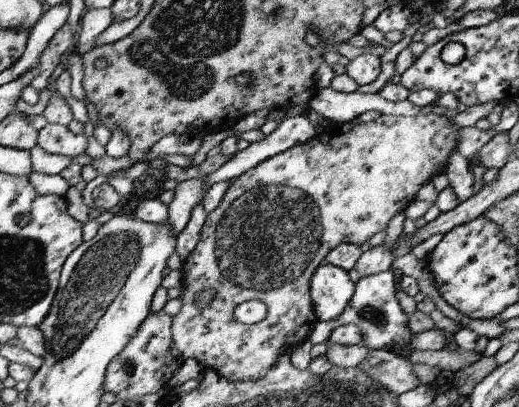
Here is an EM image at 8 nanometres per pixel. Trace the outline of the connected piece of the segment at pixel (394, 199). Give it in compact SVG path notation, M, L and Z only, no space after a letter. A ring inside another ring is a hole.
M430 113L429 115L412 116L393 116L382 114L375 121L355 123L354 120L337 124L331 123L328 127L318 132L312 139L306 143L291 147L286 151L280 152L275 156L261 161L256 167L245 171L241 176L234 178L232 184L228 187L218 207L206 216L206 221L200 232L200 241L196 244L194 251L187 257L182 265L183 274L181 301L182 307L177 315L172 318L172 335L174 347L181 353L183 359L192 358L198 360L204 369L216 370L220 376L231 380L260 379L276 363L278 355L284 351L294 349L310 337L315 323L318 321L314 313L311 295L310 280L317 267L325 262L325 257L334 248L340 244L354 244L361 246L376 233L387 229L389 221L398 212L406 209L407 205L414 200L416 192L421 185L428 179L438 174L444 174L444 167L447 166L447 159L456 148L457 135L459 129L451 125L448 116L437 116ZM210 288L215 291L212 301L205 306L197 304L197 295L205 289ZM260 299L266 304L268 315L263 321L255 324L244 324L234 319L234 309L244 303Z

